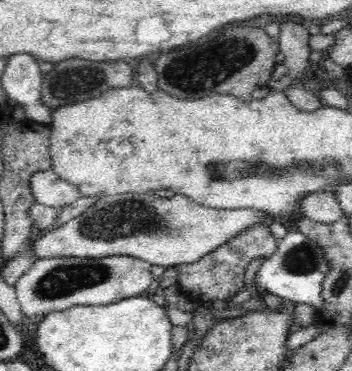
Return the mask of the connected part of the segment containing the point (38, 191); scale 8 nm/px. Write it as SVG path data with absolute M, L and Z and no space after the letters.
M52 169L37 171L30 182L31 192L37 204L61 208L69 203L75 203L81 197L77 186L61 179Z

